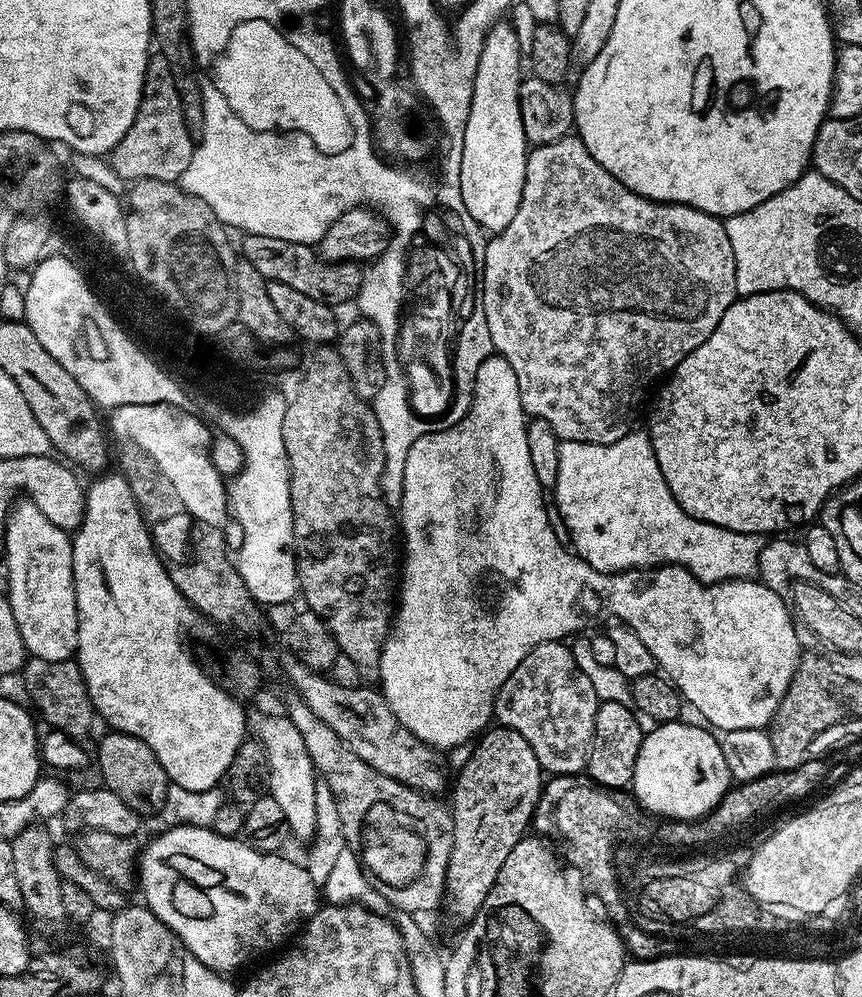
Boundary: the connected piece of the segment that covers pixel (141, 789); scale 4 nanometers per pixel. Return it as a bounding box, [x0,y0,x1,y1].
[94,731,170,818]

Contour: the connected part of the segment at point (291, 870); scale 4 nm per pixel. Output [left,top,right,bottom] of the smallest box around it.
[138,824,321,974]

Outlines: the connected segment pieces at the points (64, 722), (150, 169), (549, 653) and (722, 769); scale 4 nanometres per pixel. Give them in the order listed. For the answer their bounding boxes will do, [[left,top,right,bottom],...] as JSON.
[[23,656,94,738],[110,54,194,182],[494,640,597,776],[630,723,734,822]]

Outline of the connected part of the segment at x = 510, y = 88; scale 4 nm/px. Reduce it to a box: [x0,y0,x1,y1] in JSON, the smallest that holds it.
[460,22,530,234]

